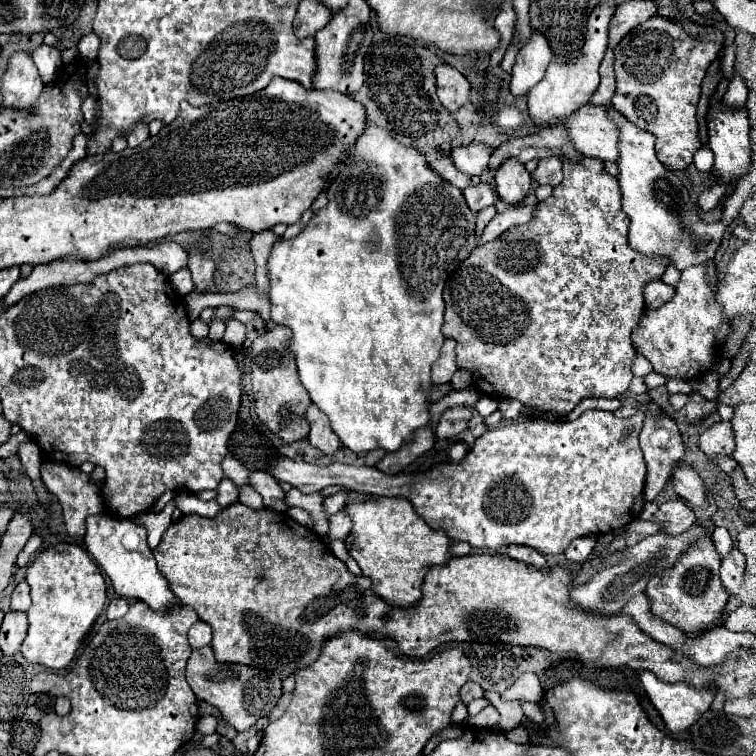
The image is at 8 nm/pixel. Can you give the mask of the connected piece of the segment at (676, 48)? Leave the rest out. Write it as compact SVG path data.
M650 17L648 21L634 27L614 49L618 87L612 107L638 129L656 137L656 155L668 169L686 169L692 163L694 153L702 147L698 137L696 107L702 79L710 61L714 61L722 49L724 35L718 29L706 25L700 25L698 29L704 39L686 35L678 23Z

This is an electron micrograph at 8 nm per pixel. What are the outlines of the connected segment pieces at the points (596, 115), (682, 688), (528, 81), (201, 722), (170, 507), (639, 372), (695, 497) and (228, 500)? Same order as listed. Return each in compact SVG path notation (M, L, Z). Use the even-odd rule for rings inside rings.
M584 105L570 119L566 119L566 127L574 147L584 157L594 157L600 161L618 163L618 125L608 119L606 107Z
M642 671L640 681L672 733L686 731L694 725L710 709L714 699L714 689L696 689L688 683L662 683L652 671Z
M532 33L524 49L518 51L518 57L512 69L512 83L510 83L512 95L522 97L528 93L532 85L542 81L550 61L552 57L550 57L550 49L546 49L546 41L542 41L538 33Z
M204 716L199 718L196 725L196 730L200 731L203 735L209 735L216 731L218 725L218 718L215 716Z
M170 501L160 513L146 511L146 513L142 513L142 515L134 517L136 523L140 523L142 527L148 529L148 545L158 545L158 543L160 543L164 531L168 529L168 525L170 525L170 521L172 521L170 515L172 515L174 509L176 509L176 505Z
M638 355L638 357L634 359L634 363L632 363L632 373L634 373L636 377L646 377L650 371L652 371L652 369L650 369L650 361L646 361L646 357Z
M676 465L672 469L672 481L676 487L676 493L688 501L692 509L700 509L706 505L706 485L702 477L688 465Z
M222 479L220 481L220 485L218 485L218 497L216 497L216 501L222 505L222 507L228 507L228 505L232 505L234 501L236 501L236 491L238 491L238 487L230 481L230 479Z

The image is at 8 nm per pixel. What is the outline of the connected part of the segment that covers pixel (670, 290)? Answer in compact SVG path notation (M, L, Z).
M654 279L644 285L644 303L650 309L664 305L666 301L670 301L670 297L674 297L674 287L662 283L660 279Z

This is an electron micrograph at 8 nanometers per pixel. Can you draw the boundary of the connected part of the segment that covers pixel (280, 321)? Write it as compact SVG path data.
M368 121L366 133L356 141L354 147L348 149L344 159L338 163L336 173L328 187L328 205L314 213L308 227L294 239L282 239L274 245L272 255L268 259L268 277L270 277L270 301L272 301L272 321L276 325L286 325L292 329L290 351L296 355L296 365L300 373L300 381L310 393L312 403L316 403L330 419L332 431L340 437L342 445L354 453L364 453L372 449L398 451L402 443L412 441L414 431L426 427L430 423L430 399L428 391L432 387L430 367L440 357L440 347L444 343L444 335L440 331L444 323L444 299L442 289L450 273L466 259L470 249L476 247L474 223L476 215L468 209L462 191L442 177L438 177L424 157L416 149L406 149L398 141L394 141L384 129L376 127Z

